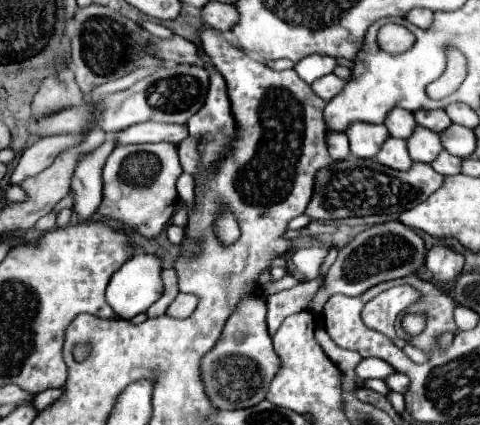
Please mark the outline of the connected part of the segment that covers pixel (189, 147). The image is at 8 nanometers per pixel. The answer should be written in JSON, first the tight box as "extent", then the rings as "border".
{"extent":[178,137,198,175],"border":[[[188,137],[186,141],[182,141],[182,145],[178,145],[178,153],[180,153],[180,163],[182,163],[182,169],[186,173],[192,173],[196,175],[196,165],[198,165],[198,145],[196,145],[196,139]]]}

